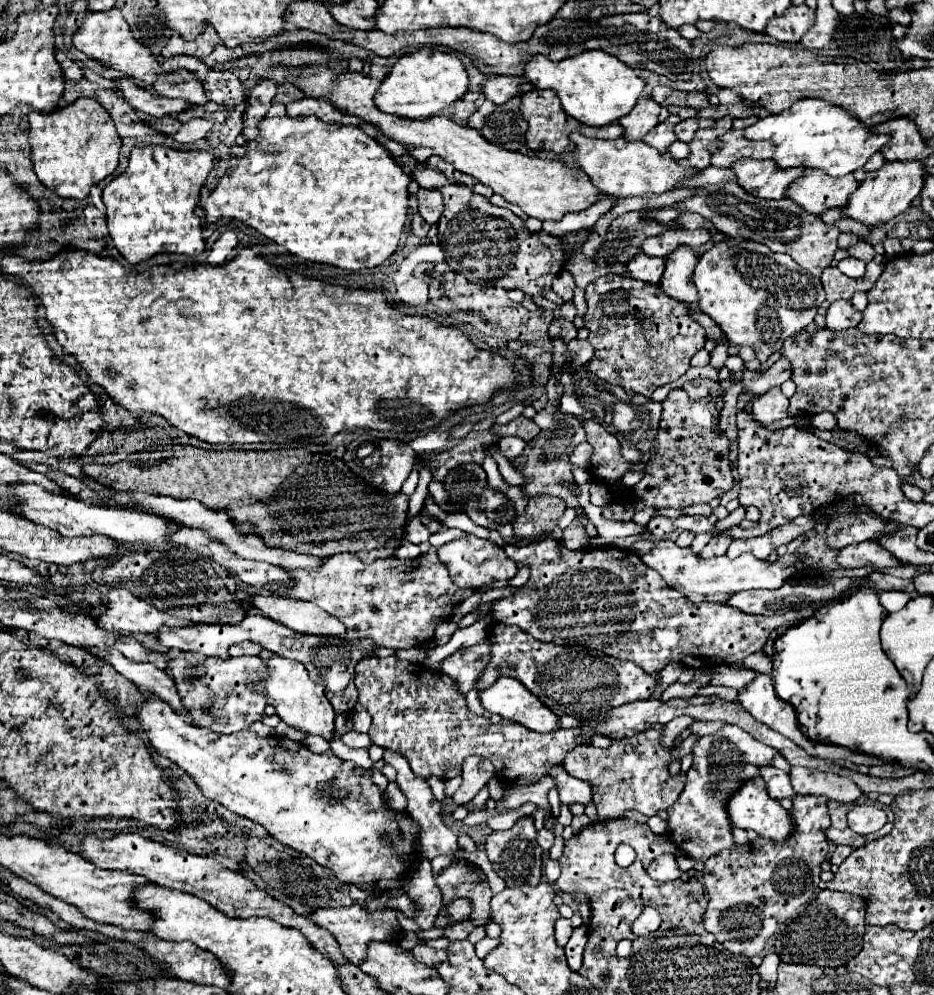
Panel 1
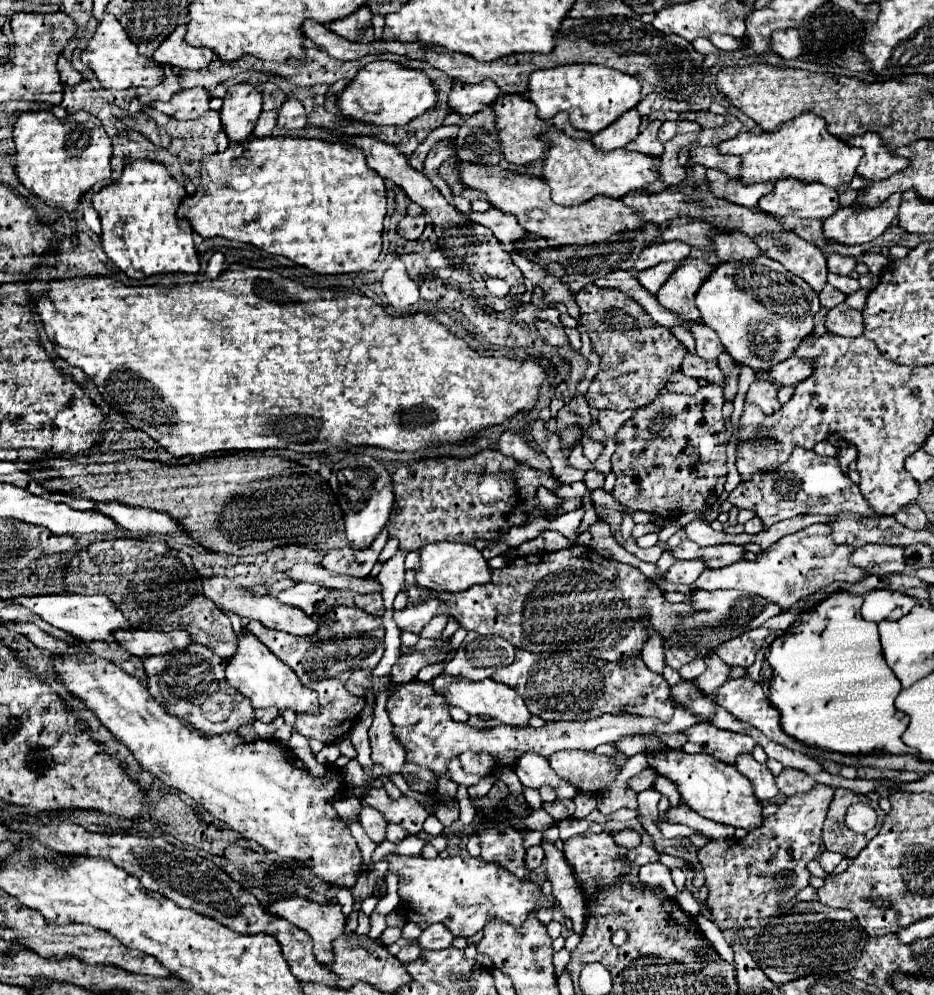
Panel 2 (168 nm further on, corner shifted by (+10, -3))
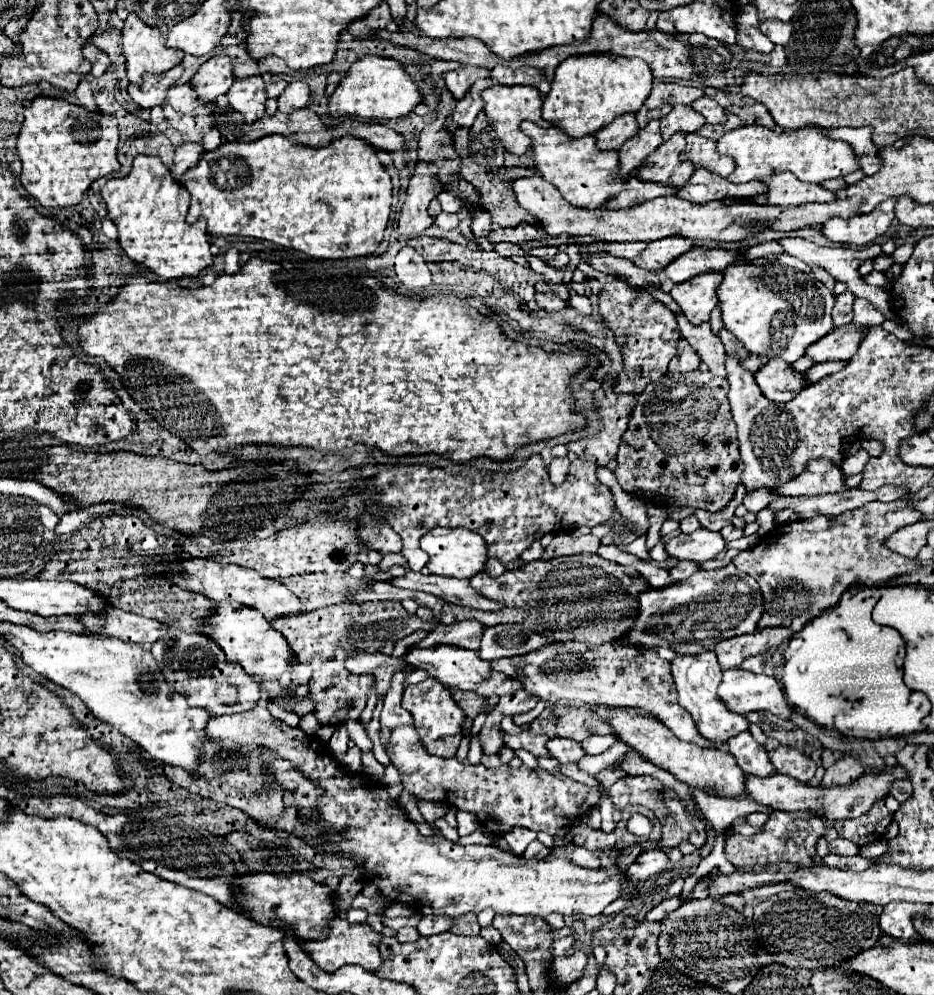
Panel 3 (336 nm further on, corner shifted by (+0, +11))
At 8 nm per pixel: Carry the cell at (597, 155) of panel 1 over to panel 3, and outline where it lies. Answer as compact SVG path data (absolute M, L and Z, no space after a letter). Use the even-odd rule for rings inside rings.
M521 122L521 132L531 138L535 170L551 182L561 196L579 208L601 208L617 190L621 190L623 180L617 178L619 170L619 152L601 152L595 146L593 136L585 138L569 138L559 128L541 128L533 122Z

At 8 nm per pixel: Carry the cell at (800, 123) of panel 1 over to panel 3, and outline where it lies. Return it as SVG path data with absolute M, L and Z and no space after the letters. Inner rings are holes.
M741 126L737 130L725 132L725 136L719 138L717 152L723 156L731 156L735 160L735 170L727 176L733 184L763 180L765 176L779 172L791 172L801 182L819 184L823 180L839 178L847 172L859 170L857 158L853 158L853 150L849 150L845 142L831 142L813 126L781 134L763 126Z

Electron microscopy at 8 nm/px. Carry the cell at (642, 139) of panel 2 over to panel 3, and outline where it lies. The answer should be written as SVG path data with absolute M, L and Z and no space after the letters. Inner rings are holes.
M651 120L643 130L639 130L639 134L635 134L633 138L629 138L629 142L625 142L619 150L619 174L621 178L629 176L631 170L635 170L637 166L641 166L641 162L657 148L661 146L661 130L659 130L659 120Z

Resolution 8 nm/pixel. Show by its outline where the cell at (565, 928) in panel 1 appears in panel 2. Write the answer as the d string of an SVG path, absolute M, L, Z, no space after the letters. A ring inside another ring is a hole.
M561 948L561 950L553 952L553 964L555 964L557 976L559 976L561 970L567 966L567 962L569 962L569 950L567 950L567 948Z

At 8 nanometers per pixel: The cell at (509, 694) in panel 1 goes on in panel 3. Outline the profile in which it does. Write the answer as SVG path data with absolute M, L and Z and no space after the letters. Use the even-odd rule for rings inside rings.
M439 644L439 646L433 646L433 648L411 646L407 650L405 658L415 668L427 670L429 676L439 680L443 686L453 686L453 688L459 688L459 690L473 690L483 698L505 696L505 694L511 694L515 690L521 690L519 682L513 682L513 678L509 678L501 672L493 672L489 662L481 660L479 654L473 652L473 650L465 650L465 648L457 648L457 646L445 646L445 644Z

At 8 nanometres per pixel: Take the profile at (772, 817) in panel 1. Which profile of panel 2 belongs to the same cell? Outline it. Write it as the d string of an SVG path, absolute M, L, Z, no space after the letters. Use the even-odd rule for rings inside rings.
M665 748L655 758L651 758L649 766L655 768L655 772L659 772L661 776L677 782L681 800L699 816L745 830L755 830L763 824L763 806L753 792L753 784L741 772L737 772L735 766L719 764L707 754L687 754L671 748Z

